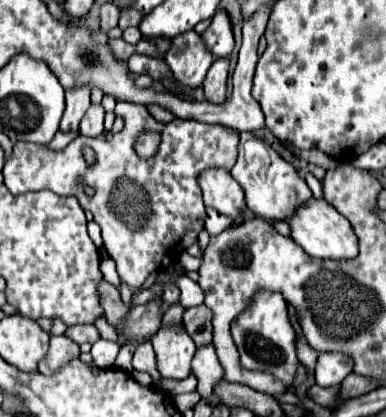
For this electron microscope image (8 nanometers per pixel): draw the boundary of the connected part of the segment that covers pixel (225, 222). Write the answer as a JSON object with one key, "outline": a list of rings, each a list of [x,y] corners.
{"outline":[[[208,208],[206,214],[208,214],[208,218],[206,218],[206,232],[208,232],[210,236],[220,234],[224,228],[228,228],[228,226],[232,224],[232,220],[230,220],[228,216],[222,216],[222,214],[218,214],[218,212],[212,210],[212,208]]]}

